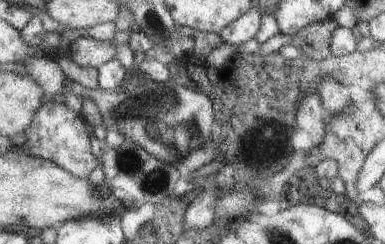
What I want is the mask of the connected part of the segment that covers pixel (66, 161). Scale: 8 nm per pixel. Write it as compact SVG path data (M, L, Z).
M52 101L44 103L24 135L26 142L19 149L22 150L21 152L53 161L76 177L89 177L96 170L96 166L99 166L99 159L93 152L93 144L82 115L76 114L74 110L70 110L65 105Z

